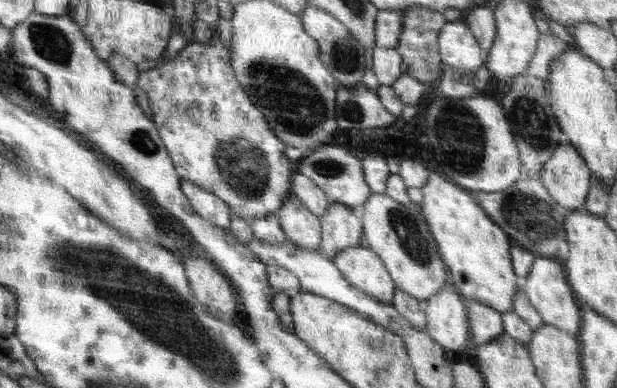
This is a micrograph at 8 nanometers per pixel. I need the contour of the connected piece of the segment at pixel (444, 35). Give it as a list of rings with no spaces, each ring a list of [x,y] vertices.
[[[447,21],[438,35],[439,55],[444,66],[464,82],[471,83],[485,62],[479,41],[464,22]]]

